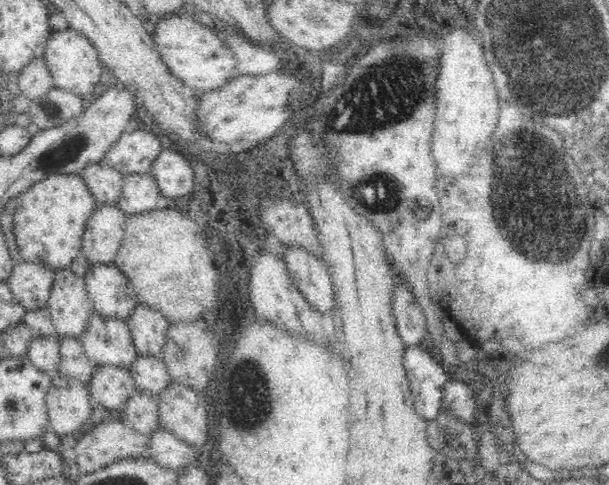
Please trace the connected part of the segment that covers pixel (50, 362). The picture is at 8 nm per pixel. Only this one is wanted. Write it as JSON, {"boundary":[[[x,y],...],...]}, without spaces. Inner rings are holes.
{"boundary":[[[58,335],[34,337],[26,355],[36,369],[57,375],[60,361]]]}

